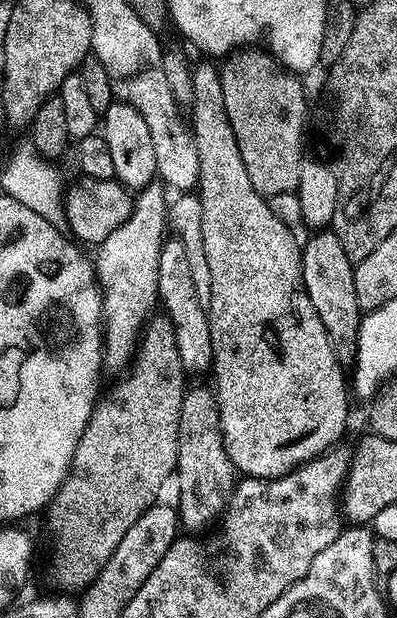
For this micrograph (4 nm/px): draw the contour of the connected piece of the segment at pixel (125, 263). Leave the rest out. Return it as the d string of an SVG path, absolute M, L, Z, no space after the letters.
M154 180L150 185L143 186L135 195L132 211L126 224L122 224L122 228L110 232L110 236L106 236L106 240L99 243L97 250L100 251L94 254L96 275L104 296L104 319L106 321L104 350L107 361L113 362L116 366L122 365L121 367L123 367L129 361L138 340L138 333L153 311L152 304L156 304L158 300L158 256L166 241L164 226L166 230L169 225L170 198L164 193L166 193L166 187L159 180Z

